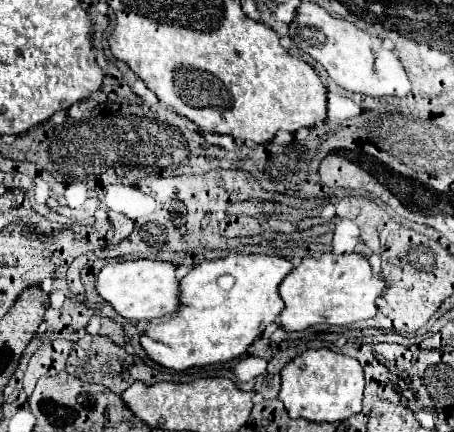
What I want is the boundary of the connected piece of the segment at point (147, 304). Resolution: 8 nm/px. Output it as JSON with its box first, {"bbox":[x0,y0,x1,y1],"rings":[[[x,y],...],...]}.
{"bbox":[96,259,180,321],"rings":[[[136,259],[136,261],[114,261],[108,263],[96,281],[96,289],[104,301],[108,301],[122,317],[130,321],[156,319],[162,315],[174,313],[178,307],[180,279],[176,277],[176,265],[168,261],[152,261],[152,259]]]}

